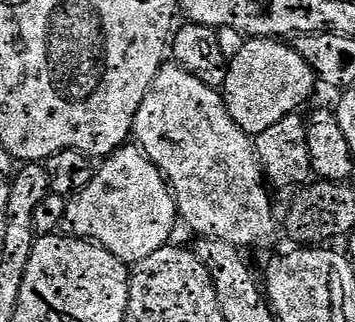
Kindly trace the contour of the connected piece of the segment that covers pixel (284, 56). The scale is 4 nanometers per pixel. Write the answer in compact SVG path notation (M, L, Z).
M250 38L242 53L231 59L226 73L224 99L232 118L252 138L276 126L286 116L295 115L298 107L314 92L316 77L310 63L293 46L274 38Z

